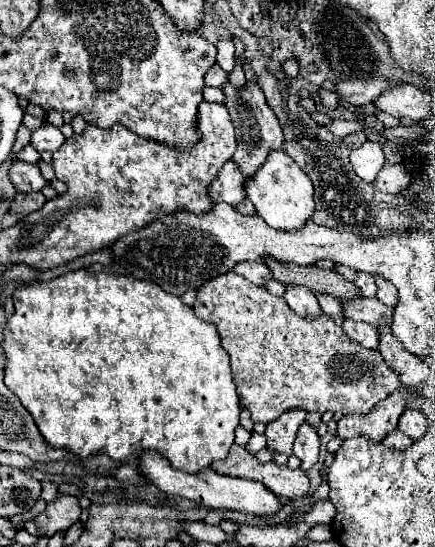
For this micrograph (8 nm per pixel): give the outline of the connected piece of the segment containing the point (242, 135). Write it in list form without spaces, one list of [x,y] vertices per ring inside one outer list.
[[[229,82],[223,86],[225,92],[225,106],[231,112],[231,120],[235,126],[235,136],[237,136],[237,150],[233,154],[233,162],[241,166],[241,174],[245,174],[245,180],[251,178],[259,166],[263,166],[265,158],[269,156],[271,150],[283,150],[283,132],[277,122],[277,116],[273,110],[267,106],[265,94],[257,84],[245,84],[245,88],[237,90]]]

